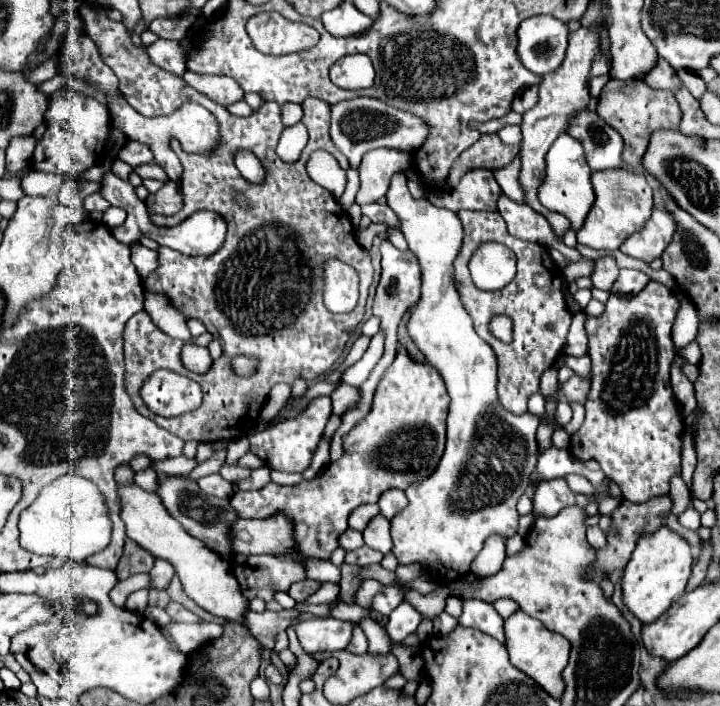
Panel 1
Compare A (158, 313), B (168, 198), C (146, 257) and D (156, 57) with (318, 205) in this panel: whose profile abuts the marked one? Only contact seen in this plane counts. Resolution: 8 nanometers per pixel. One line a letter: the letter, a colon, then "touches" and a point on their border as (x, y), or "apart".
A: touches (169, 302)
B: touches (180, 206)
C: touches (156, 266)
D: touches (158, 65)

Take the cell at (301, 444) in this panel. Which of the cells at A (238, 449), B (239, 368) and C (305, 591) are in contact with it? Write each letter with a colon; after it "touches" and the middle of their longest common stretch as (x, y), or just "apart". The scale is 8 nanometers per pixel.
A: touches (249, 442)
B: apart
C: apart

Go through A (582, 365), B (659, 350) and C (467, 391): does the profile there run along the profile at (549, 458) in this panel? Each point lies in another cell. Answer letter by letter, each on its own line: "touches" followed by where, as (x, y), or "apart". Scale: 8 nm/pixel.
A: apart
B: touches (575, 457)
C: touches (536, 465)

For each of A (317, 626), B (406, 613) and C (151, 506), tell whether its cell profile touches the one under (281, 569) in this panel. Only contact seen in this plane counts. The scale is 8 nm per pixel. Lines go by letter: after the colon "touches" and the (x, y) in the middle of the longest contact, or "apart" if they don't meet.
A: apart
B: apart
C: touches (242, 592)

